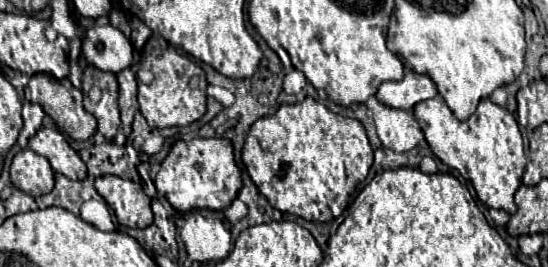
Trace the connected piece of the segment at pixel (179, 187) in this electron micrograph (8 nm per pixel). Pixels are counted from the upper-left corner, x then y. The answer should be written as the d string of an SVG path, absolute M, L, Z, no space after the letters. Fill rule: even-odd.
M229 139L175 141L161 163L161 169L155 177L155 187L157 193L181 213L191 209L227 209L243 187L241 169L233 155L233 143Z

